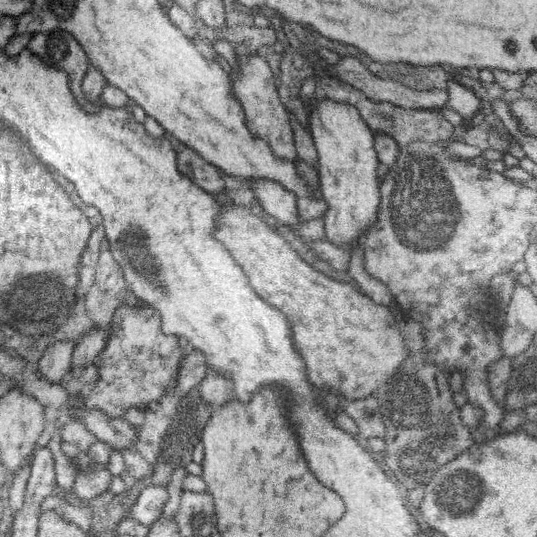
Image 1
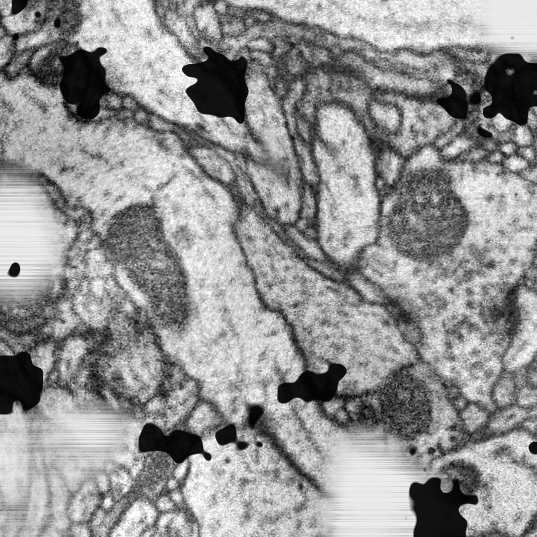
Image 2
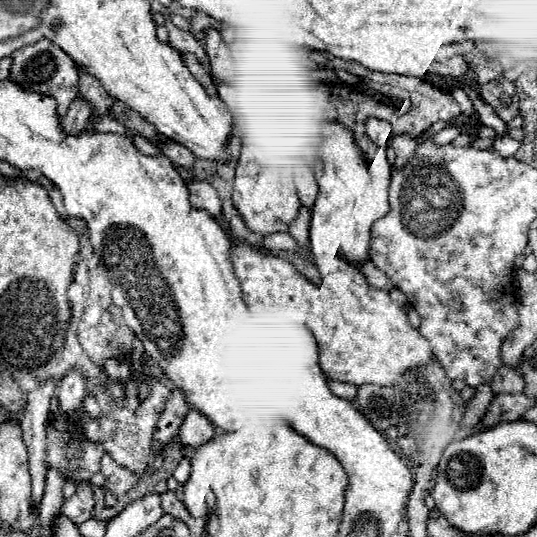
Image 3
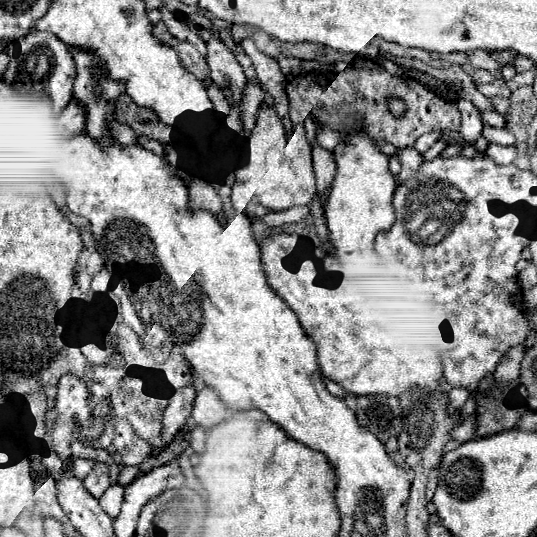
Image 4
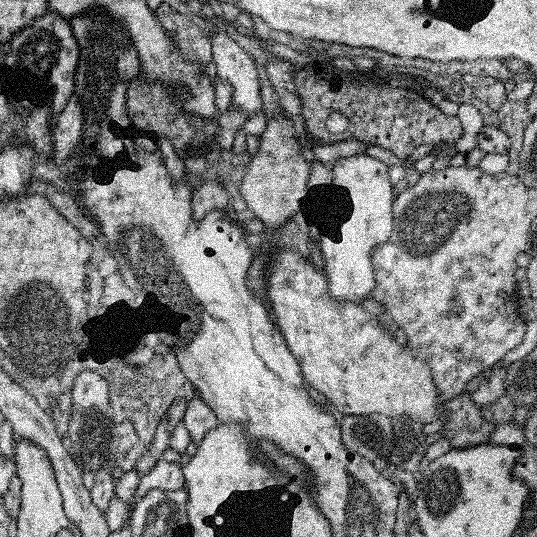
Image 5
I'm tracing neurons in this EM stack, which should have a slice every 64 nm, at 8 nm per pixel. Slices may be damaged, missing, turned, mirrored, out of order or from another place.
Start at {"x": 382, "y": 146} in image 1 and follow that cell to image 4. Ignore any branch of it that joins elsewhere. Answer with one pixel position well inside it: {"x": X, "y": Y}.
{"x": 410, "y": 158}

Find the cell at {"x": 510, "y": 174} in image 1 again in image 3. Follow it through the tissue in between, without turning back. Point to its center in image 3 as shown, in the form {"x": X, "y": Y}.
{"x": 505, "y": 146}

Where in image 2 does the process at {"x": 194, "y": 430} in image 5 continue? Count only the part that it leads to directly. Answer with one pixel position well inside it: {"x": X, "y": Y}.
{"x": 202, "y": 419}

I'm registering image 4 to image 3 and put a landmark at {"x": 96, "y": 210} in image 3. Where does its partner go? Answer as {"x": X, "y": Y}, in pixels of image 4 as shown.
{"x": 95, "y": 204}

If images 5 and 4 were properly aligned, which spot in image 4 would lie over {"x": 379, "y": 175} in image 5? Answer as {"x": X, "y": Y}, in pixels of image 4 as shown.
{"x": 381, "y": 170}

